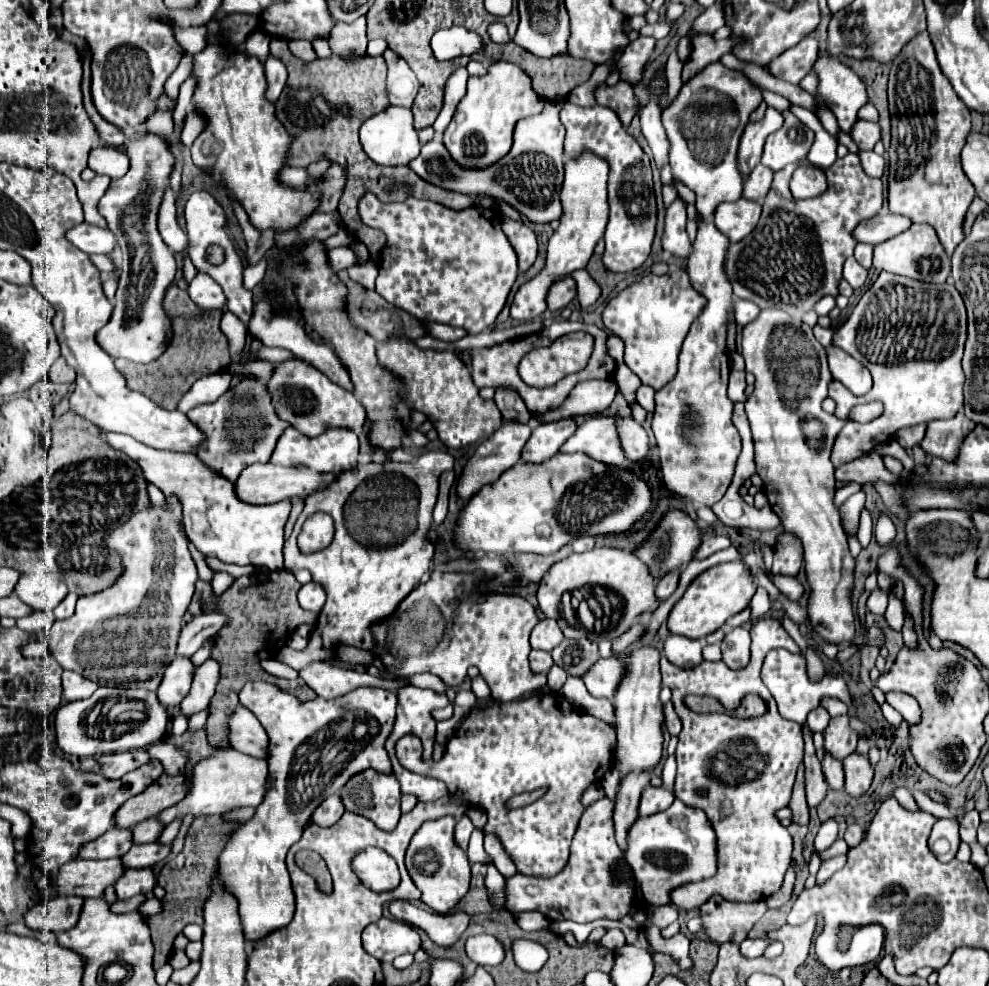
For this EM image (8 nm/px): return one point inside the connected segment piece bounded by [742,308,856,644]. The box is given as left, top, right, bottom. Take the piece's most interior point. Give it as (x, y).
(793, 437)

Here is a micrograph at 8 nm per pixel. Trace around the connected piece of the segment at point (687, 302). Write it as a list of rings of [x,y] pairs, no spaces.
[[[686,268],[672,270],[664,276],[648,272],[638,282],[626,286],[610,298],[602,312],[602,322],[610,334],[622,338],[626,366],[642,380],[642,384],[658,390],[674,376],[680,346],[690,330],[690,324],[698,314],[702,314],[704,306],[706,300],[694,292]]]

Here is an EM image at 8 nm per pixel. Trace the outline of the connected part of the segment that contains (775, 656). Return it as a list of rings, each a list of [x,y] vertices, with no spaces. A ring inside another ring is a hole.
[[[772,650],[766,660],[764,660],[764,666],[762,666],[762,682],[768,686],[768,690],[772,692],[776,704],[778,704],[778,710],[780,714],[786,718],[786,720],[794,720],[798,724],[804,724],[806,722],[806,716],[810,710],[818,708],[820,706],[820,700],[826,698],[826,696],[832,696],[832,698],[838,698],[846,704],[852,702],[850,698],[850,690],[848,690],[848,684],[842,676],[832,676],[832,674],[824,674],[820,682],[810,682],[808,678],[808,672],[806,672],[806,658],[804,656],[794,656],[790,654],[788,650]]]

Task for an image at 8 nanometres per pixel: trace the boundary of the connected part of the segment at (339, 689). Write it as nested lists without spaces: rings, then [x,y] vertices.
[[[316,662],[300,670],[300,678],[322,698],[332,700],[338,696],[344,696],[346,692],[352,692],[360,686],[380,687],[390,691],[397,691],[402,686],[408,686],[408,678],[386,679],[374,678],[368,672],[352,670],[334,666],[328,662]]]

